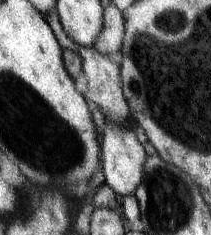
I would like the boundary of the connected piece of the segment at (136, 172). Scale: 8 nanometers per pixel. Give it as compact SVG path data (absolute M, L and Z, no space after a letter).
M107 120L105 124L100 157L102 173L105 175L105 185L110 186L119 198L132 195L144 177L145 161L149 155L146 154L144 146L130 127L124 128Z

